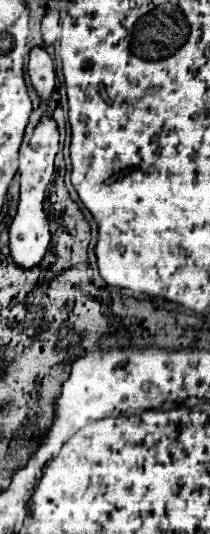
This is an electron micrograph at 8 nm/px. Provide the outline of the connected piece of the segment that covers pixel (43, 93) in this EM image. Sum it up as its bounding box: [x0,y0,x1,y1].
[28,48,54,98]

